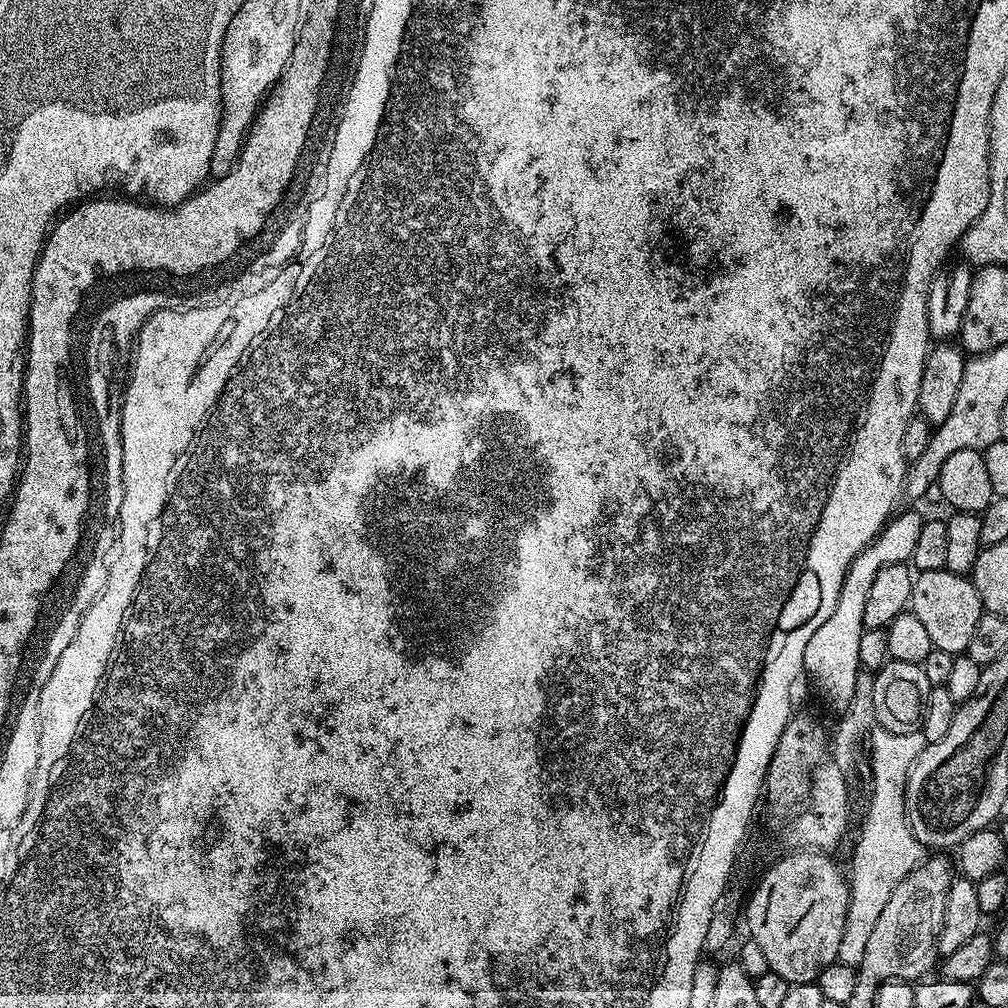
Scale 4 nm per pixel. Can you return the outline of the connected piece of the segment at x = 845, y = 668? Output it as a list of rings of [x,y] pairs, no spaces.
[[[908,510],[885,524],[883,531],[852,560],[844,576],[838,602],[829,618],[814,630],[814,635],[806,642],[803,654],[803,675],[808,676],[816,696],[835,714],[843,714],[854,701],[854,688],[861,672],[858,658],[859,643],[865,634],[864,618],[867,595],[874,584],[879,570],[886,565],[902,564],[911,561],[913,550],[917,546],[919,535],[924,525],[923,515],[910,514]]]

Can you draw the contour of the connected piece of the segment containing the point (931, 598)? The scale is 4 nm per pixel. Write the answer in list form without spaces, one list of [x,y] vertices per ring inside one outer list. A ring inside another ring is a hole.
[[[945,567],[926,570],[913,579],[910,611],[929,632],[933,648],[953,654],[967,653],[974,630],[978,630],[980,617],[985,613],[982,598],[978,598],[978,590],[971,579],[954,574]]]

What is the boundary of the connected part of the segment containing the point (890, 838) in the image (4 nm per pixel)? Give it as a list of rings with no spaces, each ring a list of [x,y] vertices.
[[[879,726],[873,727],[871,732],[867,740],[869,739],[868,744],[872,747],[872,793],[868,796],[868,809],[864,812],[864,821],[860,824],[856,845],[852,848],[848,913],[840,947],[840,956],[844,958],[858,958],[863,954],[866,950],[866,941],[869,940],[870,933],[882,915],[886,902],[890,902],[890,894],[894,894],[898,882],[902,882],[902,878],[906,878],[906,874],[913,872],[926,858],[926,849],[918,842],[906,814],[906,782],[914,762],[924,749],[924,733],[917,730],[910,734],[890,734],[890,730]]]

